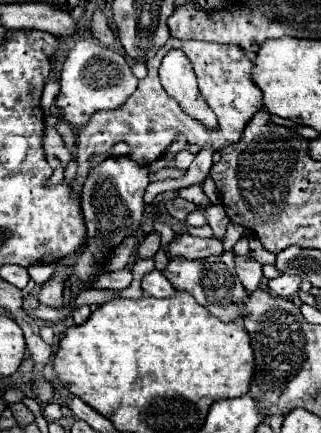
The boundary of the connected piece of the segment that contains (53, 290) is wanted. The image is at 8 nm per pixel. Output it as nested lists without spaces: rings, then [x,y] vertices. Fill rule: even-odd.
[[[57,266],[55,276],[47,280],[41,286],[41,292],[37,294],[41,306],[49,306],[57,310],[63,308],[63,280],[65,280],[65,266]]]

